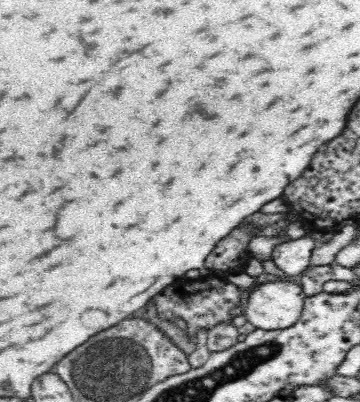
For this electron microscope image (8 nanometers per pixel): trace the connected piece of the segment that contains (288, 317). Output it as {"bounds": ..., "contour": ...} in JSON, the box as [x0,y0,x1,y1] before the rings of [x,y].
{"bounds":[246,280,306,330],"contour":[[[276,280],[274,282],[264,282],[264,284],[254,284],[254,288],[250,288],[248,292],[248,302],[246,302],[246,318],[248,322],[252,322],[256,326],[256,330],[284,330],[290,328],[294,322],[298,322],[298,318],[302,316],[304,310],[304,302],[306,302],[306,294],[304,288],[300,286],[300,282],[292,282],[292,280]]]}

